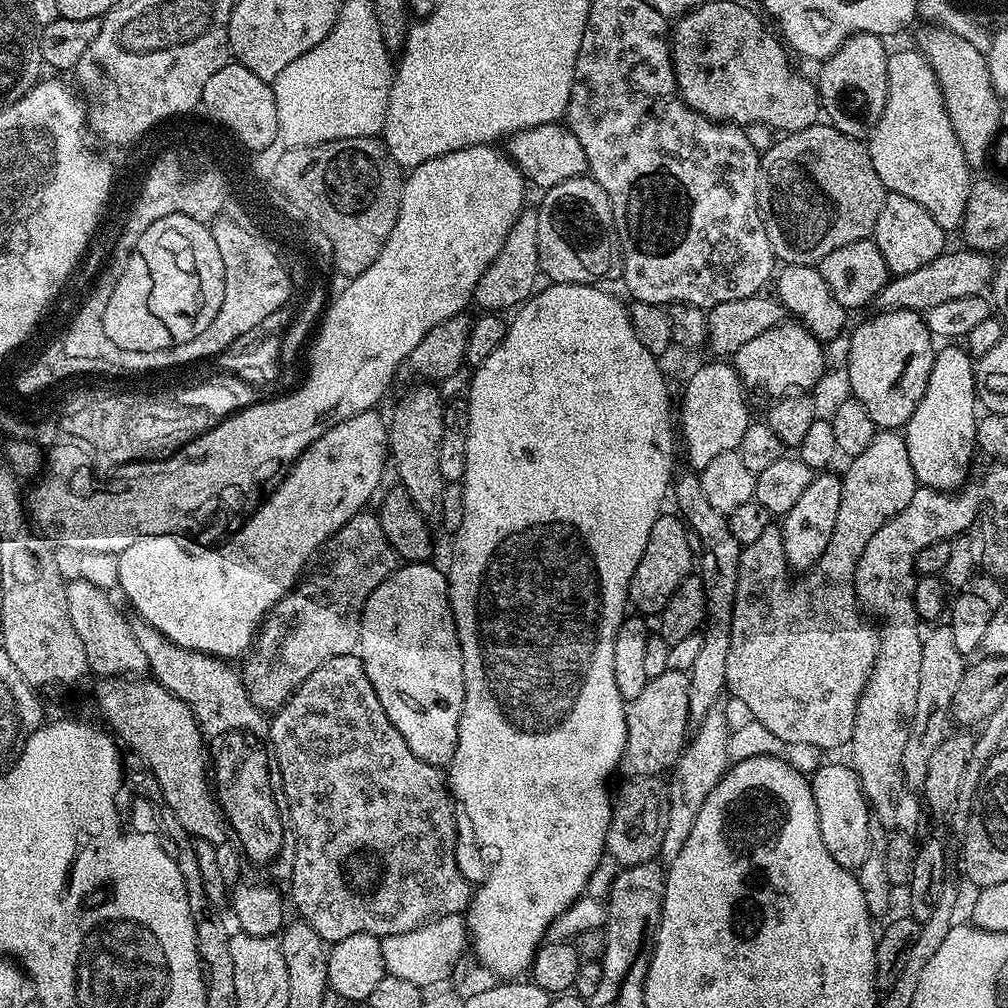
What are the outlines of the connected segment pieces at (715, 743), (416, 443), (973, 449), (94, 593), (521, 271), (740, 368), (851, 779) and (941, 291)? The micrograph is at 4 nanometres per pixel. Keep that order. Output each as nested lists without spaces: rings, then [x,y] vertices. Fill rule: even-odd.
[[[717,704],[707,711],[706,718],[699,721],[697,732],[693,733],[691,740],[685,745],[668,776],[668,804],[665,837],[662,838],[659,861],[663,865],[672,864],[678,853],[686,844],[690,831],[694,828],[694,820],[698,816],[706,798],[714,790],[730,767],[728,758],[728,733],[730,723],[723,705]]]
[[[424,382],[421,388],[412,388],[396,404],[388,424],[388,451],[391,463],[396,463],[399,487],[405,488],[414,498],[414,504],[424,516],[439,517],[445,481],[438,468],[438,450],[442,446],[445,397],[440,397],[439,387]]]
[[[941,347],[934,358],[926,390],[914,410],[914,414],[902,429],[906,450],[910,450],[910,466],[914,466],[917,485],[933,488],[939,492],[955,493],[965,487],[964,479],[972,468],[972,455],[977,455],[976,426],[978,423],[978,397],[973,357],[963,347]]]
[[[79,578],[69,579],[64,585],[66,592],[66,610],[70,610],[70,622],[82,641],[82,650],[86,650],[89,669],[97,672],[100,678],[136,678],[148,672],[146,654],[134,638],[134,630],[129,617],[124,617],[112,605],[107,591]]]
[[[525,210],[514,222],[510,234],[506,234],[506,242],[500,253],[494,258],[494,262],[490,262],[490,266],[480,276],[474,297],[475,307],[480,307],[480,310],[488,314],[507,313],[507,308],[515,309],[533,295],[534,289],[537,287],[536,276],[540,275],[538,211]]]
[[[785,322],[766,334],[758,334],[734,354],[734,367],[745,389],[779,398],[793,390],[812,390],[824,376],[824,352],[817,340],[803,324]],[[792,323],[792,324],[791,324]]]
[[[821,763],[811,773],[810,783],[814,802],[818,806],[818,826],[822,830],[822,842],[826,842],[826,850],[830,850],[830,858],[843,868],[857,870],[866,859],[868,836],[867,828],[870,821],[870,807],[860,779],[856,771],[847,763]]]
[[[946,250],[938,258],[934,258],[934,262],[926,262],[926,266],[920,267],[919,270],[910,270],[910,274],[901,276],[892,276],[884,289],[876,295],[875,307],[880,310],[901,308],[923,314],[942,302],[951,302],[954,298],[981,295],[991,285],[997,265],[987,252],[959,251]]]

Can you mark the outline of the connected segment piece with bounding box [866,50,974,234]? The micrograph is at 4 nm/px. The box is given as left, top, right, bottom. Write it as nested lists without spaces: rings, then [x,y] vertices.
[[[893,51],[889,55],[886,106],[882,110],[878,126],[867,137],[866,147],[870,162],[874,162],[874,170],[878,170],[878,178],[888,192],[906,194],[906,198],[918,202],[918,206],[922,206],[930,214],[930,218],[934,218],[934,222],[944,228],[945,233],[955,233],[964,223],[966,198],[972,189],[974,172],[968,167],[962,154],[962,146],[954,134],[954,126],[950,124],[950,114],[946,112],[940,83],[923,52]]]

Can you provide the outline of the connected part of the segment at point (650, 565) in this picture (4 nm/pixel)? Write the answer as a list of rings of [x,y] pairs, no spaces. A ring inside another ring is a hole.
[[[662,514],[650,526],[650,538],[646,550],[628,583],[628,604],[645,617],[659,617],[660,611],[670,602],[670,594],[678,590],[680,583],[694,568],[694,554],[687,541],[689,529],[679,515]],[[648,615],[648,616],[647,616]]]

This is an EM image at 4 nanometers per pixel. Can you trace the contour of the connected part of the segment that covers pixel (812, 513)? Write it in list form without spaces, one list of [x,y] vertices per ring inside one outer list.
[[[824,470],[813,475],[810,486],[806,486],[802,498],[798,498],[798,502],[794,502],[794,506],[790,506],[788,513],[782,517],[782,555],[793,573],[803,574],[813,568],[818,558],[822,558],[830,542],[830,534],[834,534],[834,522],[838,522],[838,506],[842,506],[844,482],[839,475],[831,476],[832,474],[831,471]]]

